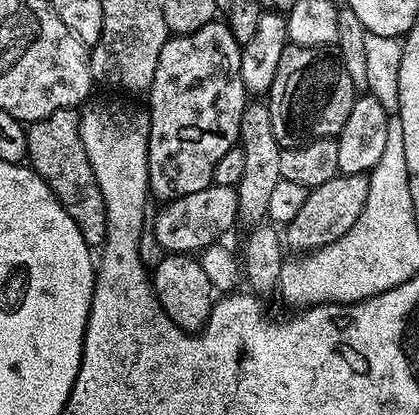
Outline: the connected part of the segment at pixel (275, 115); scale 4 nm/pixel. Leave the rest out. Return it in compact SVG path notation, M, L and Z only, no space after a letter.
M320 58L293 74L285 73L270 91L268 111L274 124L274 136L281 148L302 146L319 138L336 138L354 108L358 91L339 61Z

